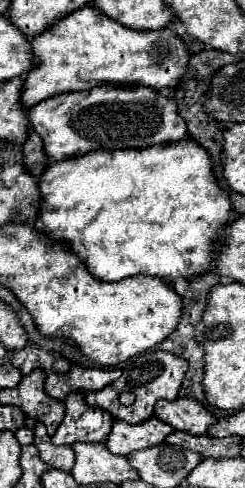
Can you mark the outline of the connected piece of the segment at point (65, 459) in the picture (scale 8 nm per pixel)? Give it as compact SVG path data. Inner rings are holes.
M38 422L34 428L34 446L40 452L40 458L50 468L58 468L58 470L66 470L66 472L70 472L70 468L74 468L74 450L70 446L54 446L46 432L46 426L42 422Z

